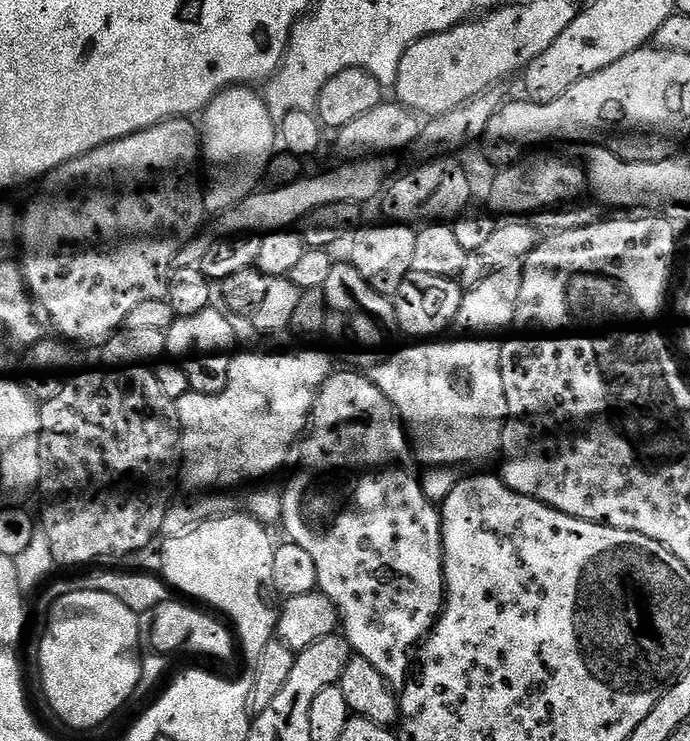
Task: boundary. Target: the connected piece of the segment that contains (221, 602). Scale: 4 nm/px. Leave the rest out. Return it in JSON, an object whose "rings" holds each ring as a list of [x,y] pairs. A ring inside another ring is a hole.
{"rings":[[[249,514],[220,516],[217,520],[205,518],[178,536],[167,537],[163,541],[164,549],[160,552],[159,571],[163,579],[173,589],[176,587],[186,595],[194,596],[216,607],[218,611],[225,612],[229,616],[227,619],[234,625],[242,652],[244,648],[245,654],[252,662],[259,661],[265,648],[273,643],[278,623],[278,593],[274,586],[274,554],[277,545],[272,544],[272,536],[268,532],[271,531]]]}

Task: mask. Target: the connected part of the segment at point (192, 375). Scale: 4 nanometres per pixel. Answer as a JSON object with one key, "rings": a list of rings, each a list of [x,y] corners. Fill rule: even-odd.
{"rings":[[[219,307],[202,310],[202,314],[190,314],[176,318],[166,331],[168,337],[167,355],[180,365],[186,374],[188,387],[203,396],[218,396],[228,384],[234,347],[237,337],[230,326],[228,316]]]}

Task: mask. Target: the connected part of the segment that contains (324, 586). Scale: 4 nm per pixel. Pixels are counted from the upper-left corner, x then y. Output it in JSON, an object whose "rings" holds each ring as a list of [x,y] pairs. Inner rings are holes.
{"rings":[[[348,370],[352,372],[340,372],[337,371],[335,374],[329,375],[327,383],[324,384],[320,390],[320,395],[316,398],[316,405],[312,408],[312,415],[310,417],[310,427],[305,431],[302,439],[298,444],[298,456],[300,452],[300,469],[289,478],[288,482],[283,485],[283,496],[281,498],[281,512],[282,512],[282,527],[288,531],[287,539],[291,543],[302,546],[302,550],[306,550],[306,554],[310,554],[310,558],[314,558],[314,566],[318,566],[318,588],[319,591],[323,592],[324,595],[330,598],[330,602],[336,607],[337,612],[340,614],[342,621],[342,635],[348,639],[348,644],[353,650],[353,653],[362,658],[366,658],[366,662],[370,662],[370,666],[374,666],[374,670],[378,670],[378,674],[382,674],[382,678],[386,678],[386,682],[391,684],[393,689],[403,689],[406,681],[410,676],[410,669],[414,664],[414,653],[417,651],[418,645],[427,637],[428,633],[431,632],[433,626],[441,612],[444,610],[444,535],[442,534],[442,522],[440,521],[440,509],[435,503],[428,500],[424,493],[424,488],[421,484],[421,477],[416,474],[416,468],[418,469],[418,460],[414,455],[414,444],[410,439],[409,431],[405,427],[405,423],[396,414],[396,408],[386,398],[383,392],[379,389],[377,383],[367,380],[367,375],[361,374],[356,370]]]}

